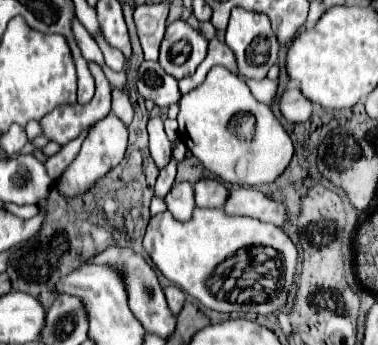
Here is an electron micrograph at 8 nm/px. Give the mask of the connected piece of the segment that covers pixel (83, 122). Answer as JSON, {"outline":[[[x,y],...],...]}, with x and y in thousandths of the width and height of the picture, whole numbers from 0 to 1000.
{"outline":[[[235,180],[235,203],[257,238],[257,267],[246,290],[235,301],[172,301],[172,313],[146,313],[140,325],[130,325],[130,336],[114,336],[108,348],[114,388],[130,406],[156,412],[161,423],[204,400],[225,371],[235,371],[241,359],[251,359],[294,325],[294,249],[267,191]]]}

